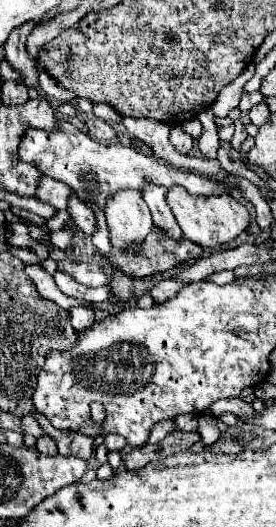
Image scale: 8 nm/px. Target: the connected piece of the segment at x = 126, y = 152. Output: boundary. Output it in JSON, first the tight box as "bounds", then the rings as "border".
{"bounds":[17,120,229,208],"border":[[[57,120],[57,128],[51,132],[39,130],[39,128],[29,128],[21,136],[17,156],[23,162],[37,166],[45,176],[69,184],[77,192],[77,196],[91,208],[103,208],[107,196],[115,194],[117,190],[123,190],[123,188],[143,190],[145,180],[157,182],[165,188],[185,186],[189,190],[189,194],[207,196],[207,194],[229,192],[229,186],[215,178],[201,176],[201,174],[181,170],[181,168],[173,168],[153,156],[145,156],[145,154],[137,152],[135,148],[121,146],[121,144],[115,144],[115,146],[99,144],[99,142],[91,140],[87,134],[79,132],[69,120]]]}

